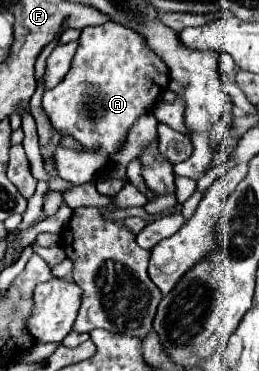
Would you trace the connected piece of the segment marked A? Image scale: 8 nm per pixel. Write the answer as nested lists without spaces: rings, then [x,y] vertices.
[[[118,23],[82,29],[72,67],[64,81],[44,93],[44,109],[60,135],[70,135],[86,151],[56,147],[58,175],[74,185],[96,181],[110,155],[118,153],[138,117],[150,113],[170,85],[166,63],[148,47],[146,37]]]

